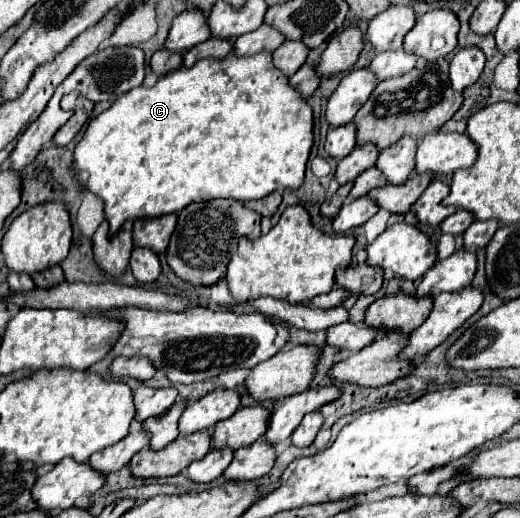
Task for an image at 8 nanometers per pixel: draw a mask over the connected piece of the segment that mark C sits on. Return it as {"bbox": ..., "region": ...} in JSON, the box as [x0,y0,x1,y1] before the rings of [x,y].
{"bbox":[75,51,313,235],"region":[[[261,51],[251,57],[237,57],[235,53],[227,55],[227,59],[201,59],[191,69],[179,67],[171,73],[165,73],[159,77],[159,81],[153,87],[137,87],[129,93],[121,95],[107,111],[103,111],[99,117],[95,117],[89,123],[89,129],[85,131],[83,139],[75,147],[75,171],[87,171],[89,179],[85,183],[87,191],[93,195],[99,195],[105,201],[105,219],[109,221],[109,231],[115,235],[121,225],[127,219],[139,219],[139,217],[159,217],[167,213],[179,213],[183,207],[187,207],[193,201],[211,201],[211,199],[263,199],[265,195],[277,191],[277,189],[297,189],[303,183],[307,159],[313,147],[313,109],[303,99],[301,91],[297,91],[293,85],[289,85],[289,77],[285,77],[279,69],[273,67],[273,53]]]}

